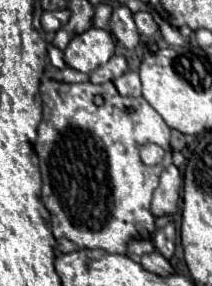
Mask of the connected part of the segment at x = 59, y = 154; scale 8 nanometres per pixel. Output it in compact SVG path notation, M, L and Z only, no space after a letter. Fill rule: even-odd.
M48 79L40 85L40 95L42 95L42 103L44 103L44 113L42 113L42 121L38 125L38 139L34 143L36 147L36 153L38 153L38 159L40 159L40 171L42 171L42 201L46 205L46 209L50 211L52 215L52 233L54 235L60 235L60 237L66 237L70 239L72 243L76 243L78 247L86 247L86 249L104 249L108 253L126 254L128 241L132 237L150 237L154 233L154 215L150 213L150 199L152 199L152 193L154 189L158 187L158 175L164 167L168 167L168 163L172 163L172 149L168 145L170 141L170 127L164 123L164 119L150 107L150 103L144 99L144 97L122 97L114 83L108 81L108 83L102 83L102 85L94 85L94 83L64 83L64 81L54 81L54 79ZM100 95L104 97L104 105L96 105L94 103L94 97ZM144 143L156 143L160 145L164 151L166 151L166 157L160 165L154 165L154 167L148 167L142 163L138 151Z

